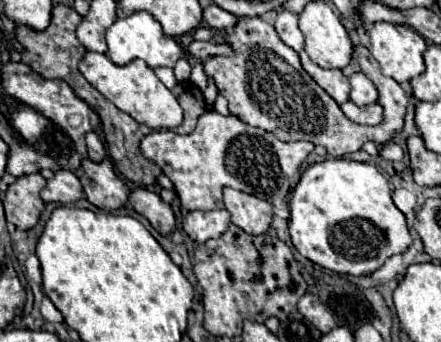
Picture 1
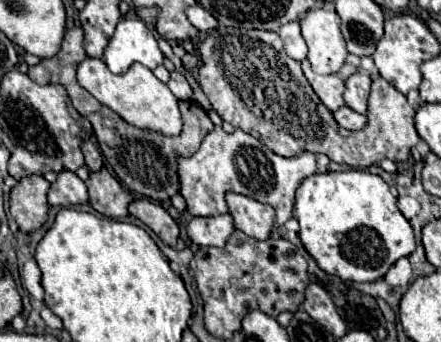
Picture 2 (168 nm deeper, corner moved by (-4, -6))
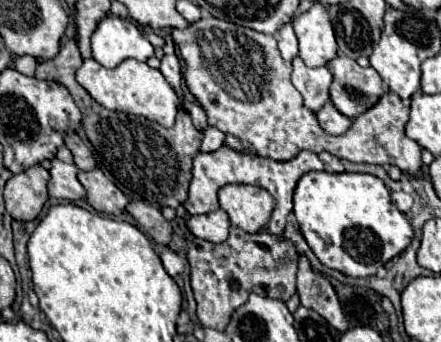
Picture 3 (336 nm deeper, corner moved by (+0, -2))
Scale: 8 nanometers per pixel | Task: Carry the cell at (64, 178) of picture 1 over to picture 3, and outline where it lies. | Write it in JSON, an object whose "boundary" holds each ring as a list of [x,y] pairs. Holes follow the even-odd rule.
{"boundary":[[[59,159],[51,161],[51,181],[49,181],[49,195],[55,199],[67,199],[77,201],[85,197],[85,187],[77,181],[77,167],[63,163]]]}

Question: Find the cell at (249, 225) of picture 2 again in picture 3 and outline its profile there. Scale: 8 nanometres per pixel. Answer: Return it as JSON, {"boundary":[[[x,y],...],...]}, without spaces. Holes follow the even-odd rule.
{"boundary":[[[225,185],[219,191],[219,205],[233,225],[247,233],[257,233],[269,221],[275,199],[255,185]]]}

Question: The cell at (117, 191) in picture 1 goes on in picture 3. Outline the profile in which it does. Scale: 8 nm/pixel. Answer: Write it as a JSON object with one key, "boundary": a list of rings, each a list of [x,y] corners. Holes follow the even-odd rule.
{"boundary":[[[99,167],[93,171],[79,171],[79,181],[87,189],[87,203],[95,211],[109,213],[115,217],[119,217],[125,211],[129,199],[125,197],[125,193],[121,189],[117,189],[103,175],[103,171]]]}

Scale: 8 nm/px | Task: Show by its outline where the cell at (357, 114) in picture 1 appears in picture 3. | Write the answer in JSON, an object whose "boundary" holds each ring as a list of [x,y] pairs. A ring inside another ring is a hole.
{"boundary":[[[325,103],[325,107],[317,111],[317,121],[321,129],[329,135],[341,135],[351,127],[351,121],[345,115],[341,115],[331,103]]]}

